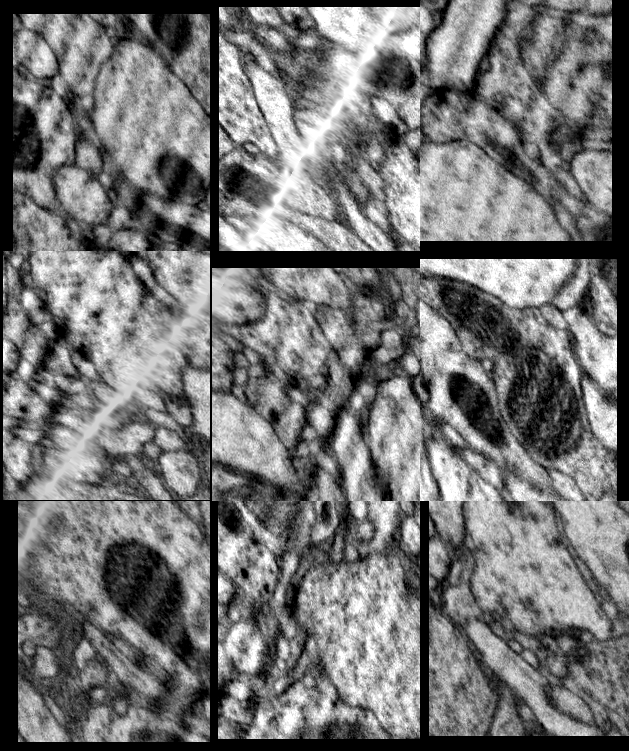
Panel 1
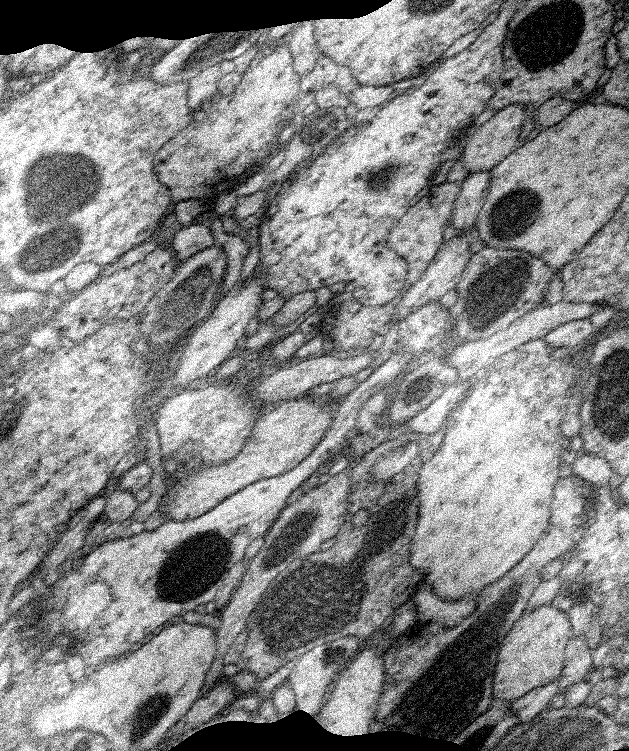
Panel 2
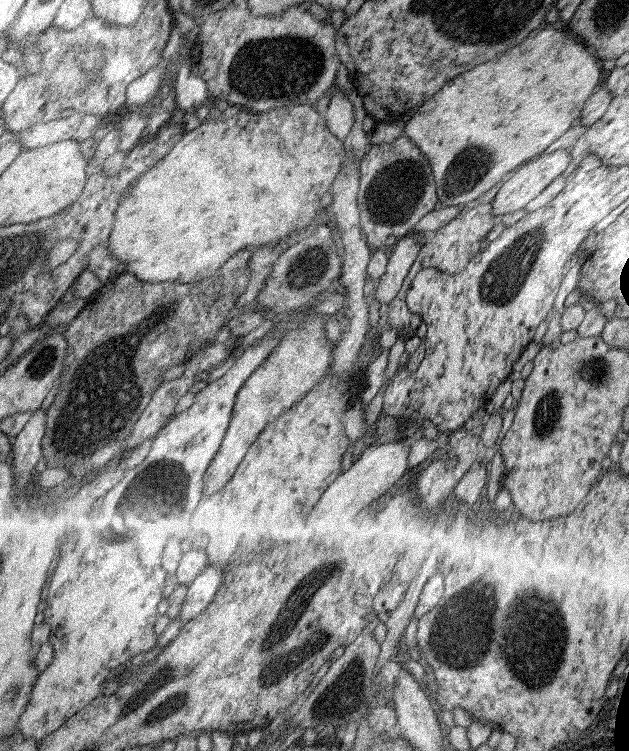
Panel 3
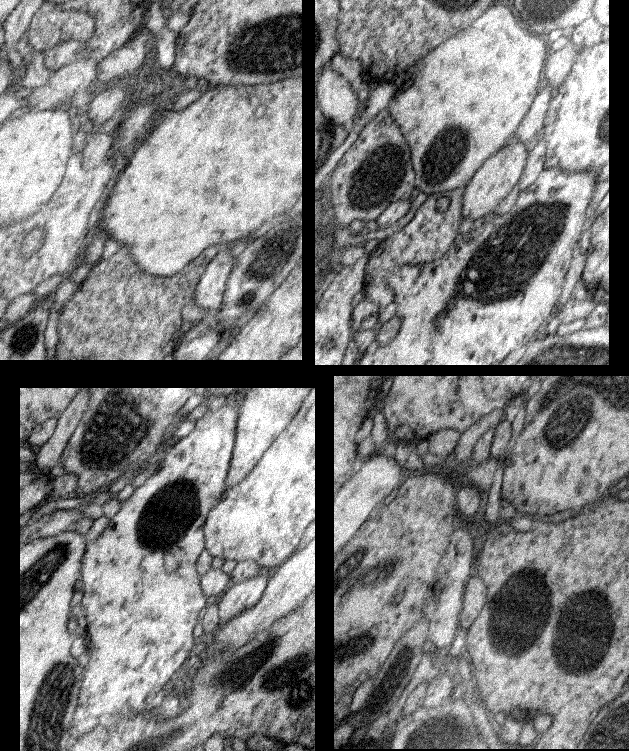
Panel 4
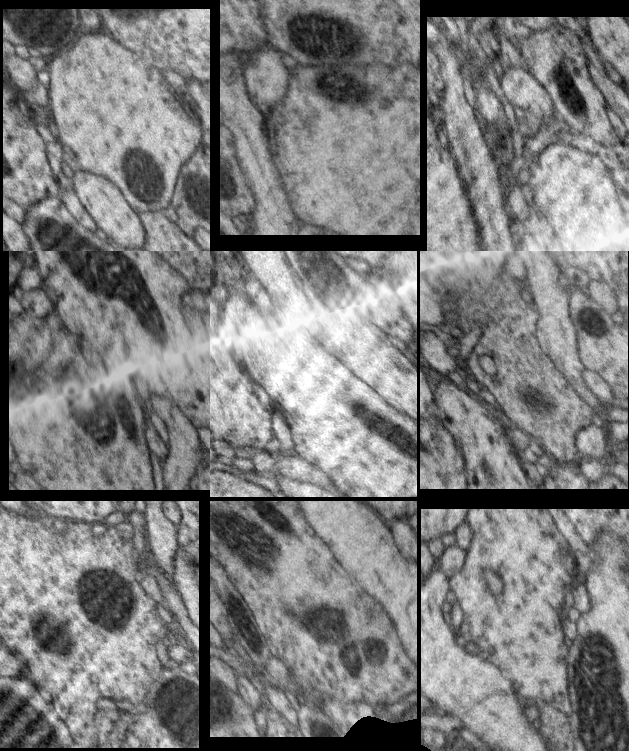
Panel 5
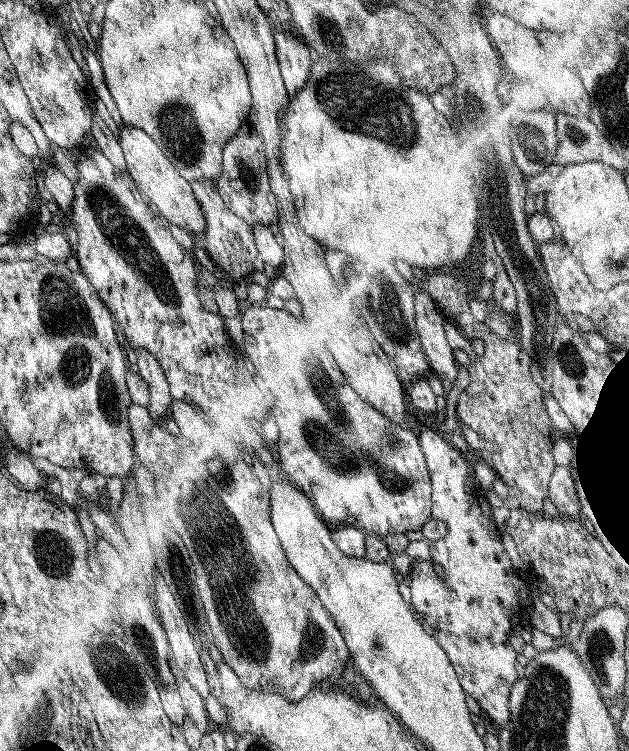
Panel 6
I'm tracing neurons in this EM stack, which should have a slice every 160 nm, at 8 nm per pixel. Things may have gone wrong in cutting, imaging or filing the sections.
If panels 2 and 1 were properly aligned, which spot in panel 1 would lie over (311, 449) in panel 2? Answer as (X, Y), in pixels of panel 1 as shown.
(403, 387)

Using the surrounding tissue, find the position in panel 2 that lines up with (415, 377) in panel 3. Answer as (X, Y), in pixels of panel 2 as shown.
(298, 295)

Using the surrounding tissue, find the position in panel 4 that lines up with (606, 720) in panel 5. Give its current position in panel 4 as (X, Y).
(48, 732)

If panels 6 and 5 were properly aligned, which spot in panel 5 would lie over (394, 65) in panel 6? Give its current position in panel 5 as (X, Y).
(371, 32)

